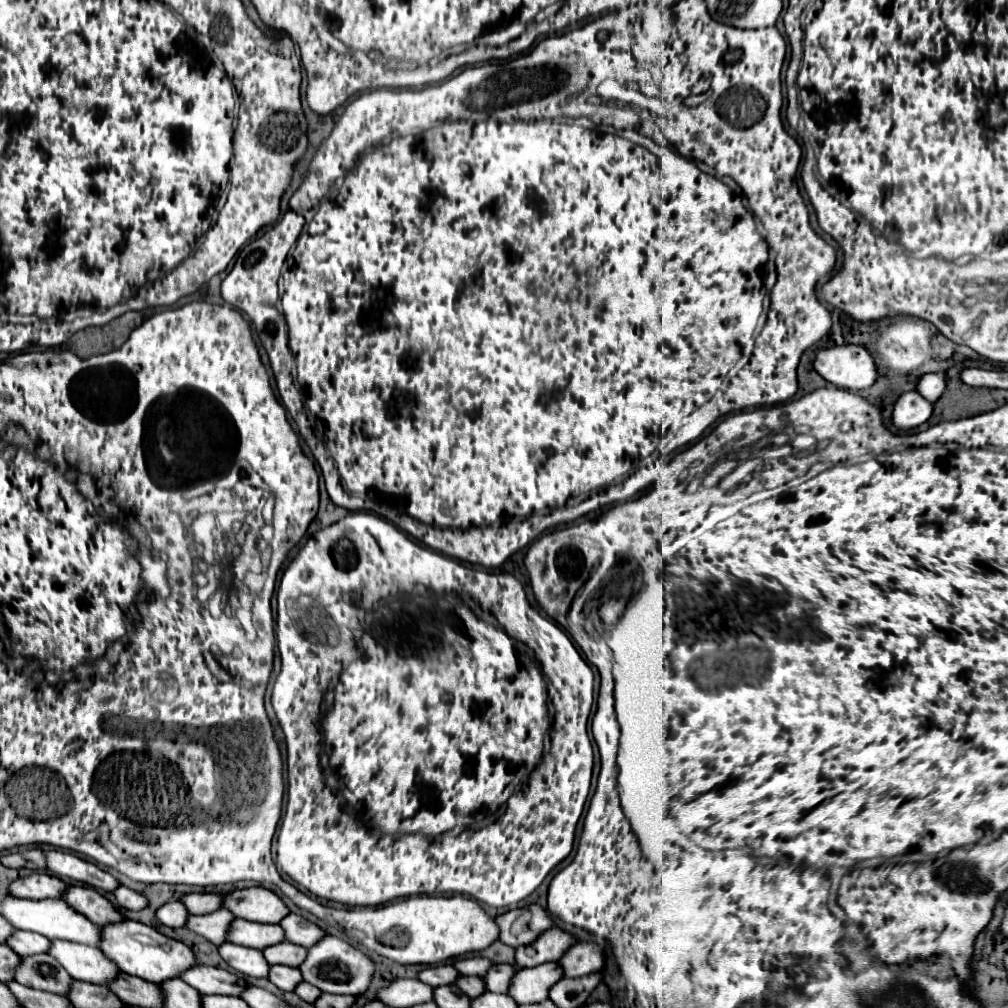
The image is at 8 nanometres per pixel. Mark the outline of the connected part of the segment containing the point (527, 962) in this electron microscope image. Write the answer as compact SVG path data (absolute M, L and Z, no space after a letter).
M552 927L540 933L530 945L516 947L514 963L518 967L536 967L548 961L556 961L556 957L560 957L560 953L564 953L564 949L568 949L574 943L576 941L568 933Z

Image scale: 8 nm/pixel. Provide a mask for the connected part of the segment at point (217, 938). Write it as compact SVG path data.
M218 909L216 913L210 913L210 915L188 917L184 927L206 937L214 945L222 945L224 943L224 929L228 929L228 921L232 921L232 919L234 919L234 915L230 911Z

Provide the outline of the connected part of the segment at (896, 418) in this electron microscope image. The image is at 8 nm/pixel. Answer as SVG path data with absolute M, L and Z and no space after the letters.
M916 391L902 393L894 403L892 425L896 429L914 429L932 415L932 403L924 401Z

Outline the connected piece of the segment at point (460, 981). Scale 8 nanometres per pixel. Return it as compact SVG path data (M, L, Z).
M458 977L454 985L470 999L484 993L484 981L480 981L480 977Z

